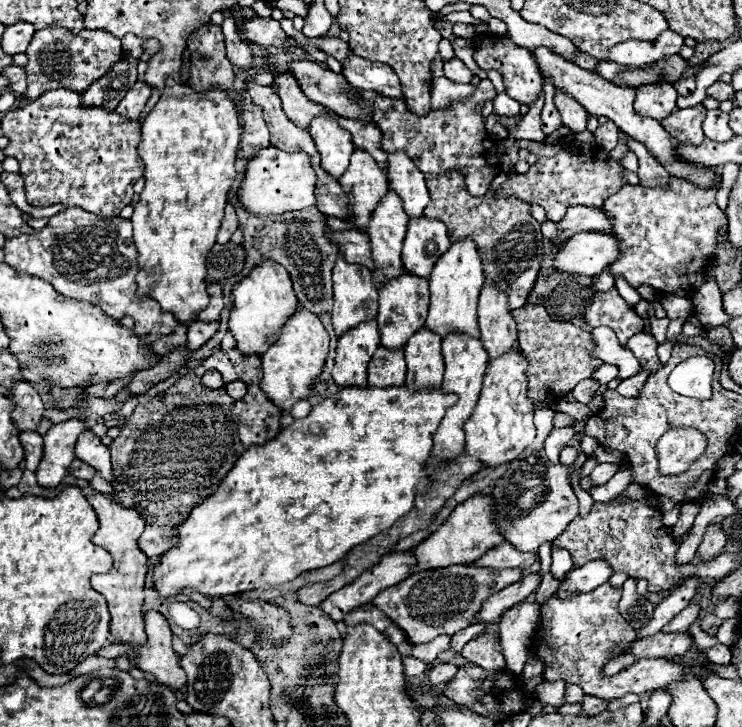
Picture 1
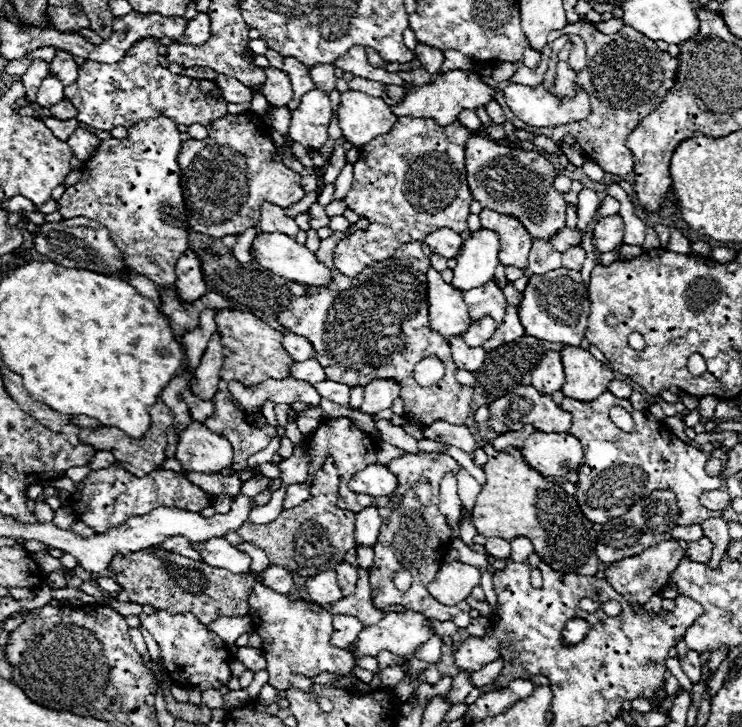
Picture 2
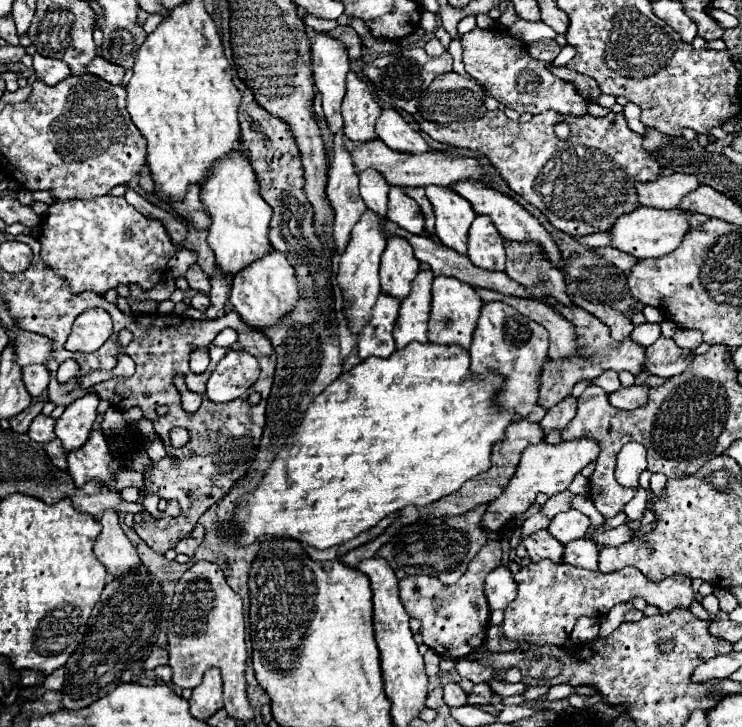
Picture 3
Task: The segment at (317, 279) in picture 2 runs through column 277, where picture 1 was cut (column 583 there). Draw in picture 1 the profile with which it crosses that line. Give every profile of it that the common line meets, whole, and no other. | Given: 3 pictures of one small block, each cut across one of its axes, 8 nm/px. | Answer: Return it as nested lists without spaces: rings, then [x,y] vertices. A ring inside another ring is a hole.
[[[582,232],[564,242],[554,266],[560,272],[600,276],[620,256],[620,238],[612,232]]]

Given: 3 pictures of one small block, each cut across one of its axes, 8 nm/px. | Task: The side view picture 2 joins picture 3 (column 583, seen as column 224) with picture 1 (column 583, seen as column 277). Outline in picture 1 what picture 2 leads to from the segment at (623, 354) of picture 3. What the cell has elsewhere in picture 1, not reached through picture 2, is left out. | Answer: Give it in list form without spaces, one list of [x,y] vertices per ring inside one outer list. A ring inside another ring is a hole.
[[[526,304],[518,310],[512,310],[518,328],[518,346],[528,356],[528,400],[538,404],[554,406],[556,400],[562,400],[574,384],[580,380],[592,378],[594,370],[602,366],[602,360],[592,356],[596,342],[590,332],[584,332],[580,326],[570,322],[556,322],[548,316],[542,304]]]

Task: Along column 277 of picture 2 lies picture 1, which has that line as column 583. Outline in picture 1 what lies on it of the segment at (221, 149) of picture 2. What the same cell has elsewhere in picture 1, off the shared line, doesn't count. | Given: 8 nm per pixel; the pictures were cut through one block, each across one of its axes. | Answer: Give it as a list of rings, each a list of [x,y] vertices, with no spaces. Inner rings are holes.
[[[620,132],[618,138],[620,144],[614,150],[604,150],[602,146],[594,146],[588,156],[582,152],[582,148],[566,148],[566,142],[562,142],[560,146],[564,148],[556,156],[538,158],[536,164],[532,164],[526,174],[512,172],[494,197],[518,196],[528,204],[538,204],[546,210],[546,216],[552,222],[560,222],[570,206],[602,206],[608,196],[616,194],[624,184],[628,184],[622,178],[626,168],[620,164],[626,152],[630,152],[626,144],[628,136]]]

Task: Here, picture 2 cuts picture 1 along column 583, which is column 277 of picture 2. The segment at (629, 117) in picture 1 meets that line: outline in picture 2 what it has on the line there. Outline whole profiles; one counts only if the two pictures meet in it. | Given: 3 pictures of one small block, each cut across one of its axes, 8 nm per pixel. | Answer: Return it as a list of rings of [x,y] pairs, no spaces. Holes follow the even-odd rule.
[[[264,68],[266,82],[262,86],[262,92],[270,106],[286,106],[292,100],[292,84],[284,70],[278,68]]]

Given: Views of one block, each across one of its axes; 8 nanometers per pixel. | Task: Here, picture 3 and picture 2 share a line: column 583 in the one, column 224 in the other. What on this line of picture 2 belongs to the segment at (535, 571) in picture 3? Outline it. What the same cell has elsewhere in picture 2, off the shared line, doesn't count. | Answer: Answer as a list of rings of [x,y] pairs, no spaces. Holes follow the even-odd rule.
[[[150,546],[144,552],[116,554],[108,566],[114,580],[130,594],[136,604],[150,604],[156,610],[166,610],[170,614],[192,612],[202,624],[210,624],[222,616],[244,616],[248,614],[248,594],[252,592],[250,574],[232,574],[224,568],[212,568],[206,562],[188,560],[166,552],[160,546]]]

